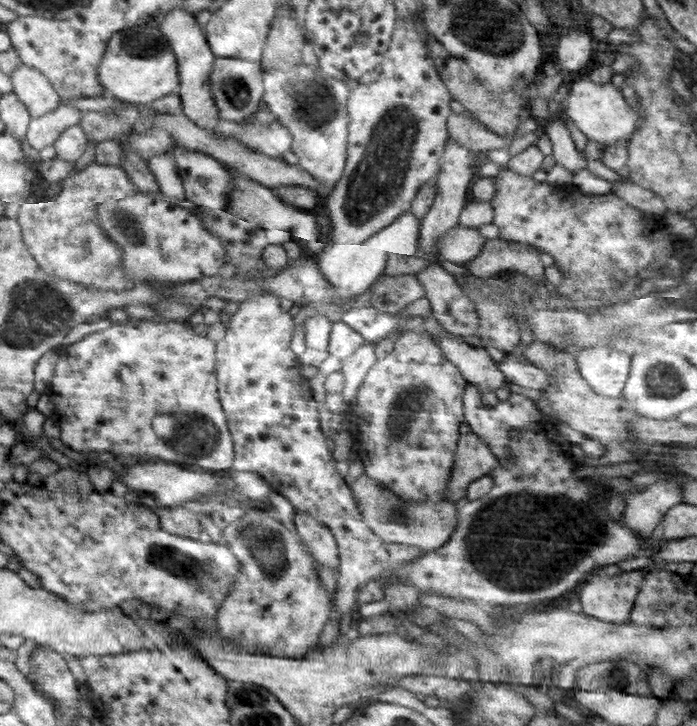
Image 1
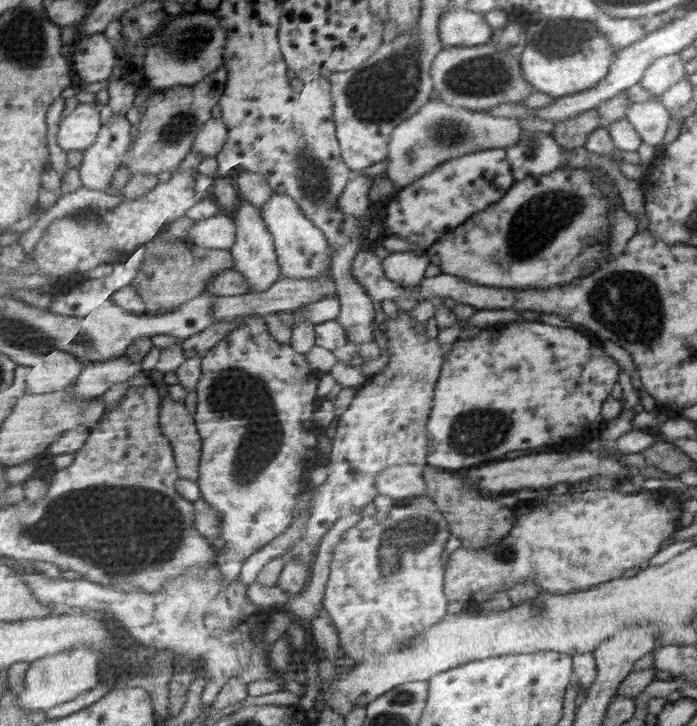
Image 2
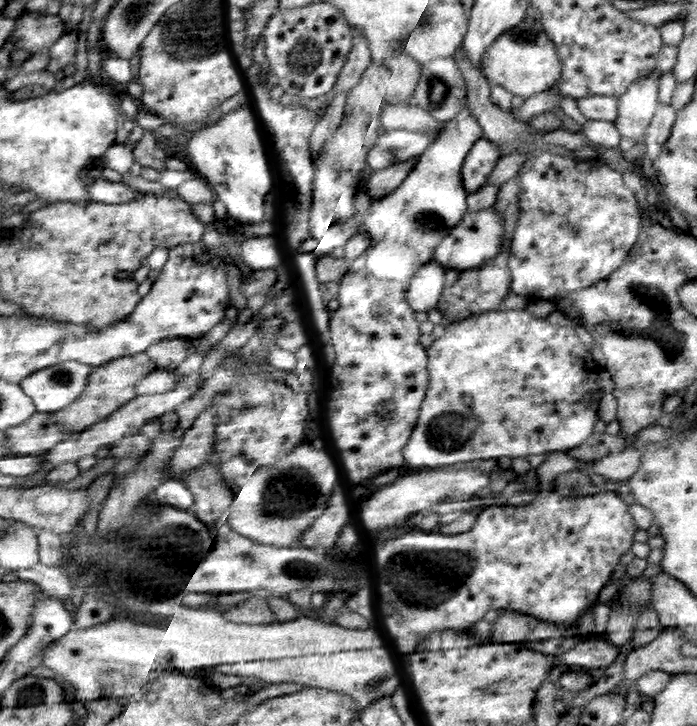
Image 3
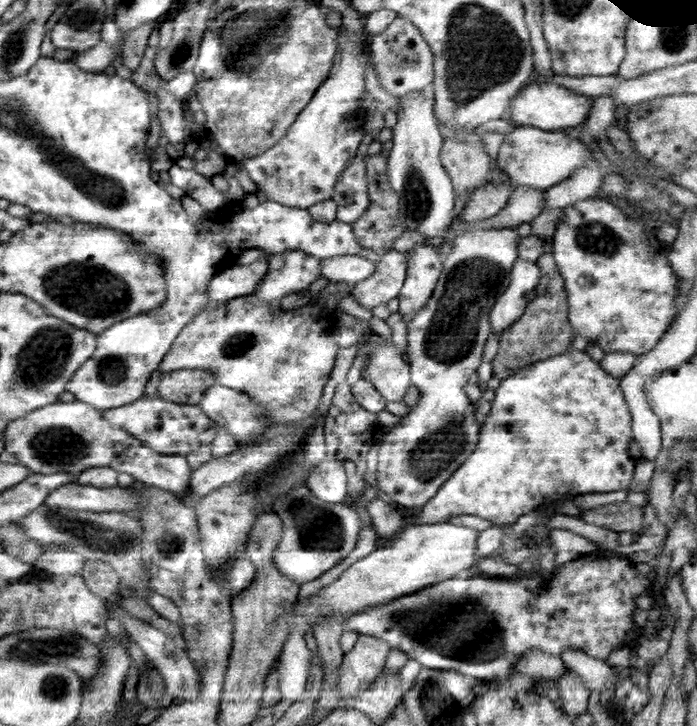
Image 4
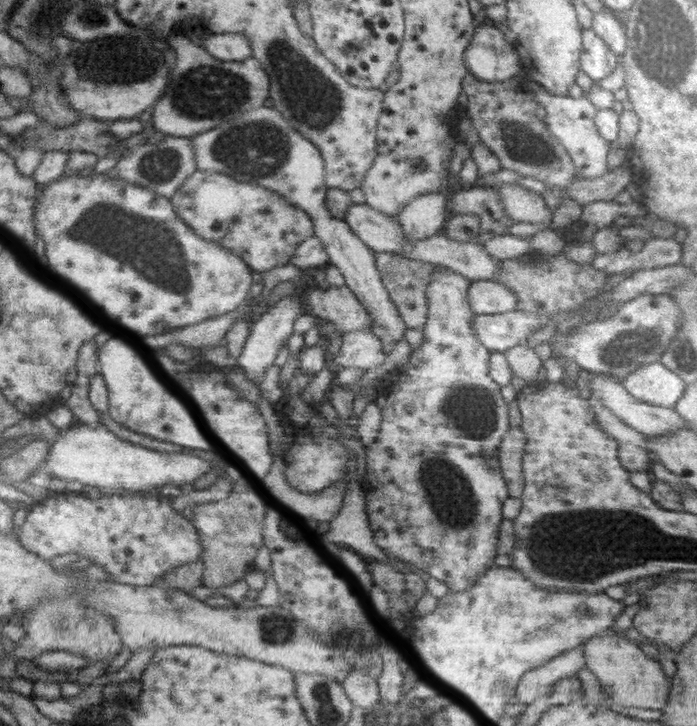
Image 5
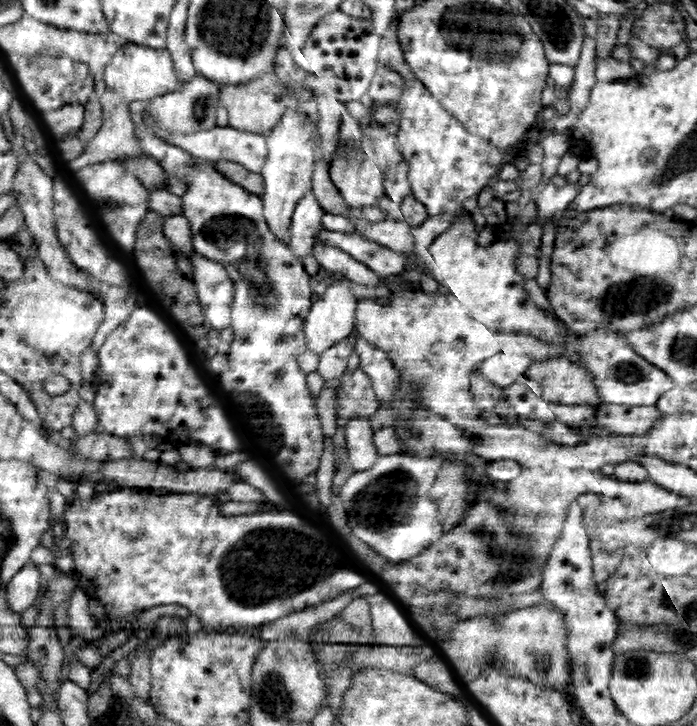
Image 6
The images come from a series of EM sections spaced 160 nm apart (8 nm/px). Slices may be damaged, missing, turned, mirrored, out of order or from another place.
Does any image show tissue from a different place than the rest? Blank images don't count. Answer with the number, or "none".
none

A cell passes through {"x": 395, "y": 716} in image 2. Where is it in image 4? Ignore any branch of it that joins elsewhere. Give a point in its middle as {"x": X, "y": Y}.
{"x": 441, "y": 704}

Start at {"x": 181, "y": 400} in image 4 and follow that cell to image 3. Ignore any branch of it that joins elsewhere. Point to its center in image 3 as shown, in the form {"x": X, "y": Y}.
{"x": 112, "y": 385}

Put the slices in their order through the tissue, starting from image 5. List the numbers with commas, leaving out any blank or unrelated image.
5, 2, 1, 3, 6, 4

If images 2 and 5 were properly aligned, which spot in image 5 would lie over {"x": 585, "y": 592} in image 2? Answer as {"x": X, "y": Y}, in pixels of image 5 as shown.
{"x": 129, "y": 592}

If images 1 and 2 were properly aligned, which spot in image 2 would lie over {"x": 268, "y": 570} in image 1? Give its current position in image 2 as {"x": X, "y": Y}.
{"x": 392, "y": 567}

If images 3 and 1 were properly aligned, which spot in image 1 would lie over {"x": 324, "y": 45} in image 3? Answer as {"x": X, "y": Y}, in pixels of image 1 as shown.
{"x": 340, "y": 27}

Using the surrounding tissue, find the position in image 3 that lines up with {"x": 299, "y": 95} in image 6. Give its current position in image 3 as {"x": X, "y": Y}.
{"x": 329, "y": 114}

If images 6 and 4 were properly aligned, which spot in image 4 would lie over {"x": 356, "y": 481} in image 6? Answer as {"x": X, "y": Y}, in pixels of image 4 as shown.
{"x": 337, "y": 505}

